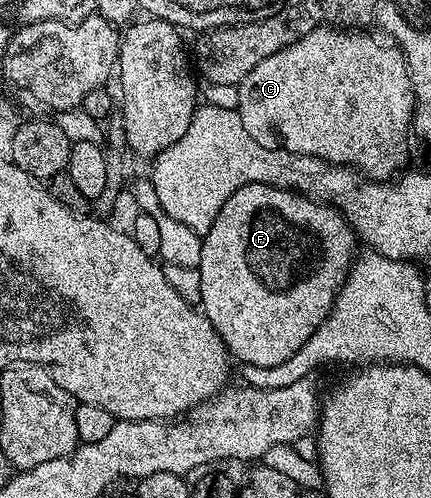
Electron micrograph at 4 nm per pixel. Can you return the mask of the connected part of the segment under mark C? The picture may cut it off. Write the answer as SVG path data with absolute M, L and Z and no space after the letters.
M334 25L318 26L313 32L301 36L293 44L289 44L281 52L261 60L249 76L237 87L239 103L237 109L241 116L241 124L245 124L245 132L261 144L261 148L270 150L284 150L294 154L304 154L325 160L333 166L349 166L360 175L371 180L391 180L408 165L407 141L413 135L413 119L415 117L415 86L411 83L411 67L407 65L407 57L396 46L390 34L376 32L371 28L336 28Z

